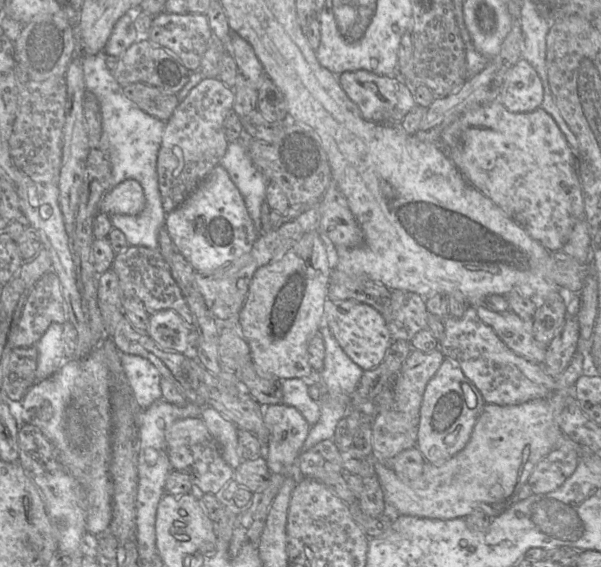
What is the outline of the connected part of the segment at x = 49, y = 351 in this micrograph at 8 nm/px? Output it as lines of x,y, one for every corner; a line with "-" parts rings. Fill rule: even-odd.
53,323
35,345
38,351
35,383
54,375
68,359
65,357
63,325

